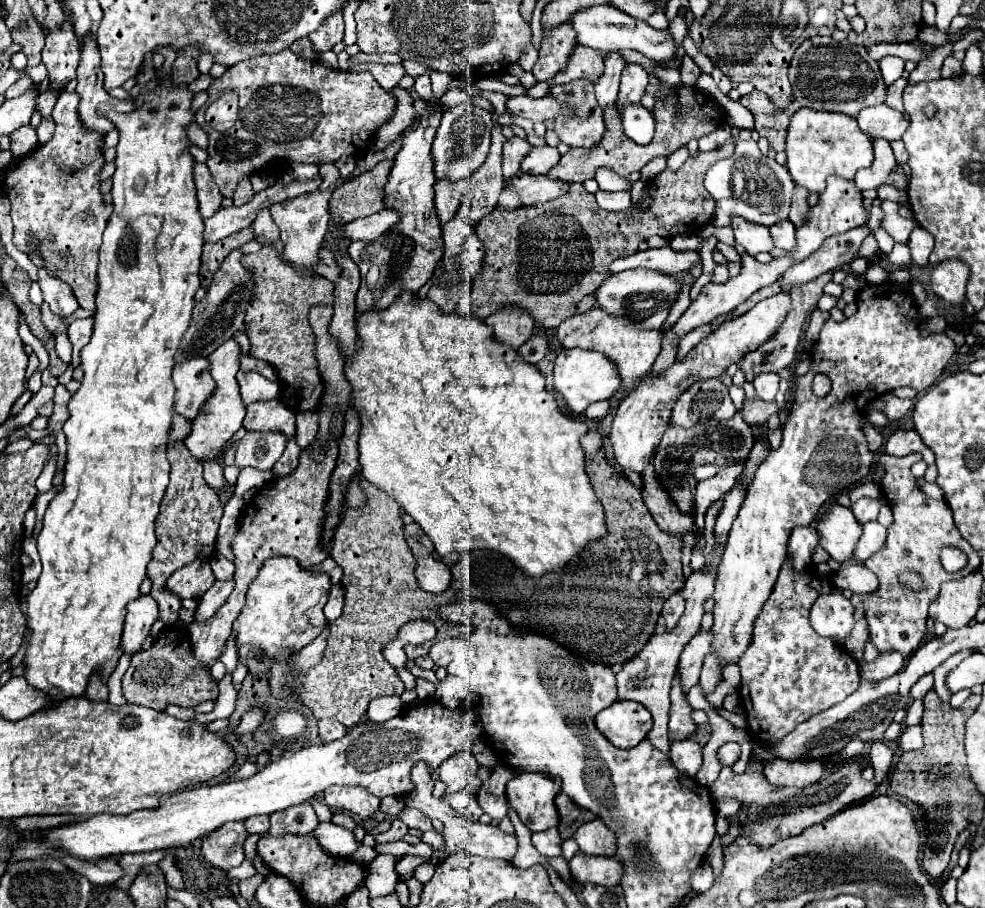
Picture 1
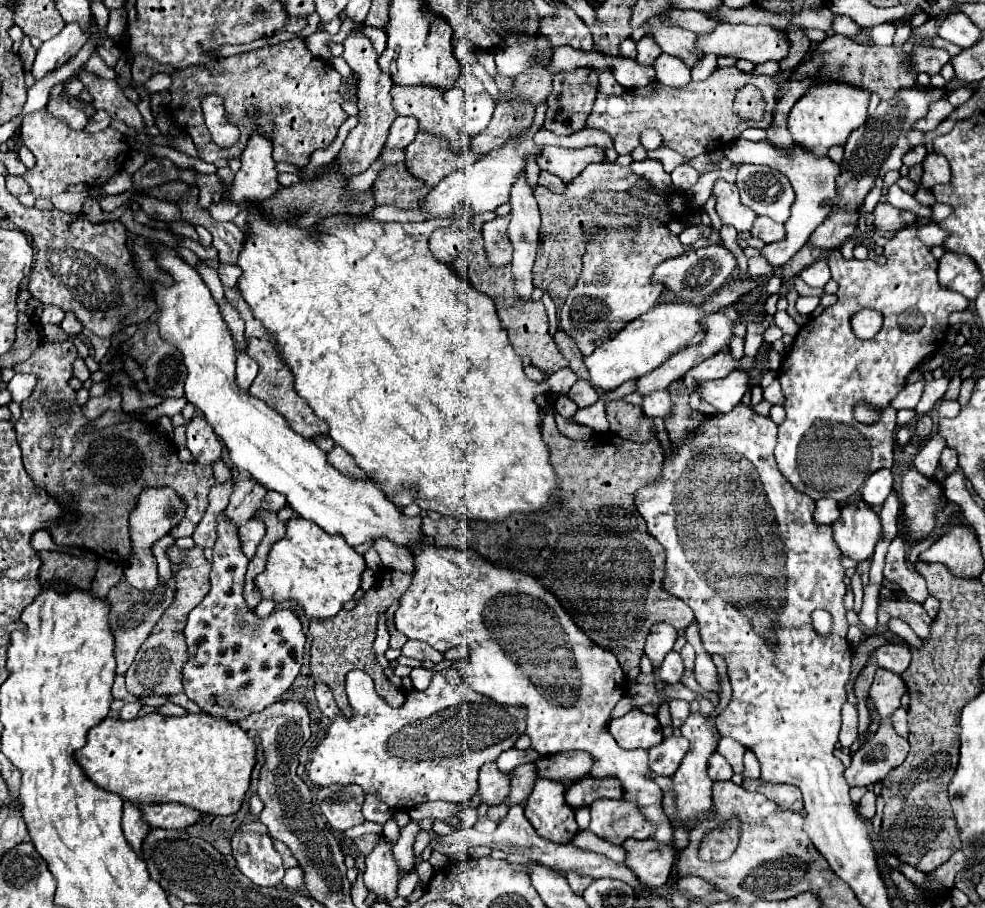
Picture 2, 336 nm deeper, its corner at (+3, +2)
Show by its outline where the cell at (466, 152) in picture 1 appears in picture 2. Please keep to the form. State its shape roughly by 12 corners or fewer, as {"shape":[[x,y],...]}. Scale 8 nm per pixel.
{"shape":[[490,95],[472,97],[464,111],[470,137],[488,127],[496,103]]}

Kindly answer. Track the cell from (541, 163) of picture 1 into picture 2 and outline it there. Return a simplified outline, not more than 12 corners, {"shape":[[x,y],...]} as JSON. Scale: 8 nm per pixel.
{"shape":[[542,147],[542,171],[572,181],[604,149]]}

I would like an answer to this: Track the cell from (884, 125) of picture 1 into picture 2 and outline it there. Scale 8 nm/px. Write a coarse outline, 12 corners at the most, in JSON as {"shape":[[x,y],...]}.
{"shape":[[938,99],[928,107],[924,119],[918,119],[912,129],[932,131],[950,113],[948,99]]}

